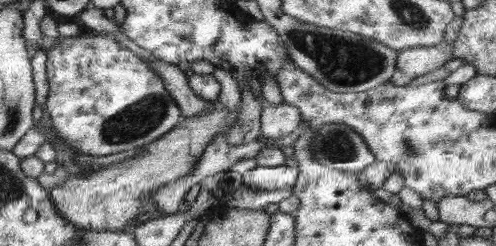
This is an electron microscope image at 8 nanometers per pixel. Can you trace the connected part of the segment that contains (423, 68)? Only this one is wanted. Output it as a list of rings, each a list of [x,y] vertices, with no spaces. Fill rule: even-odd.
[[[444,41],[435,46],[405,49],[397,53],[395,69],[409,77],[422,76],[448,63],[451,51],[451,43]]]

